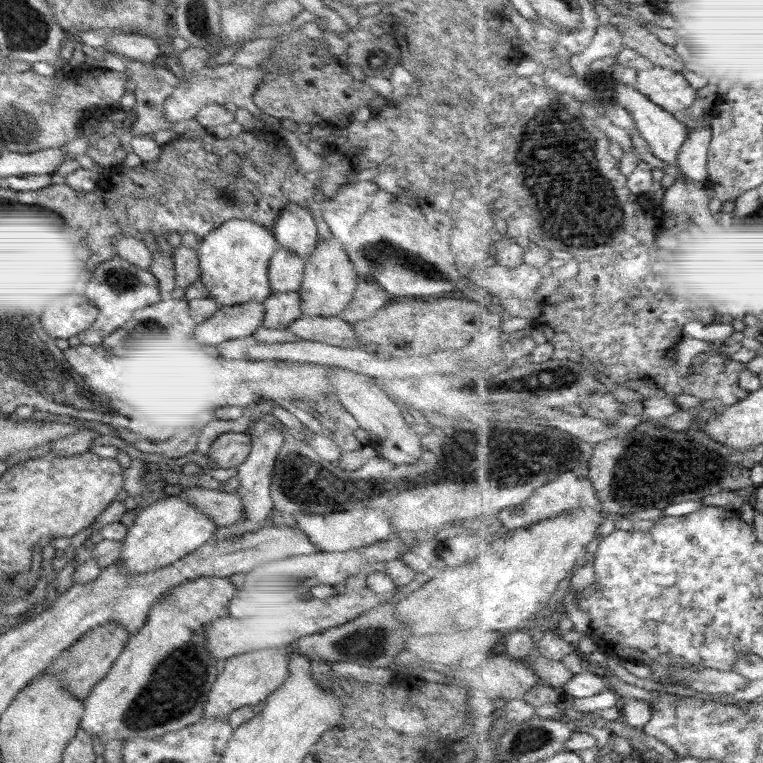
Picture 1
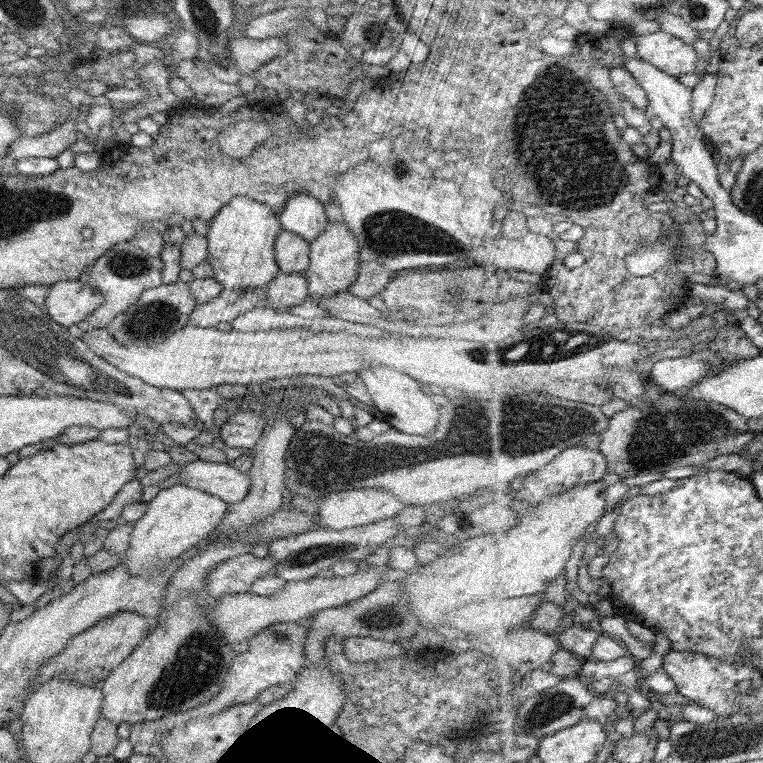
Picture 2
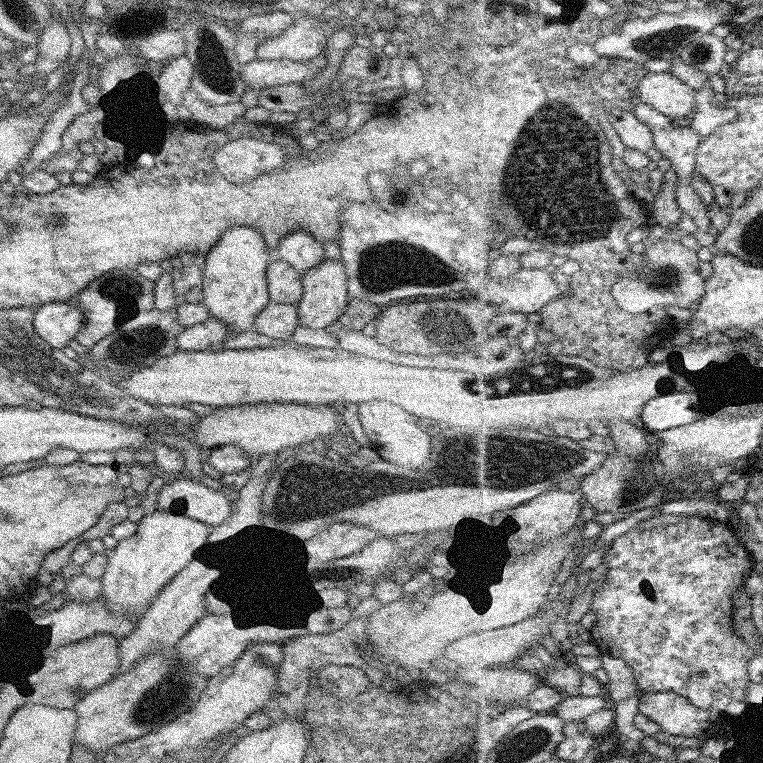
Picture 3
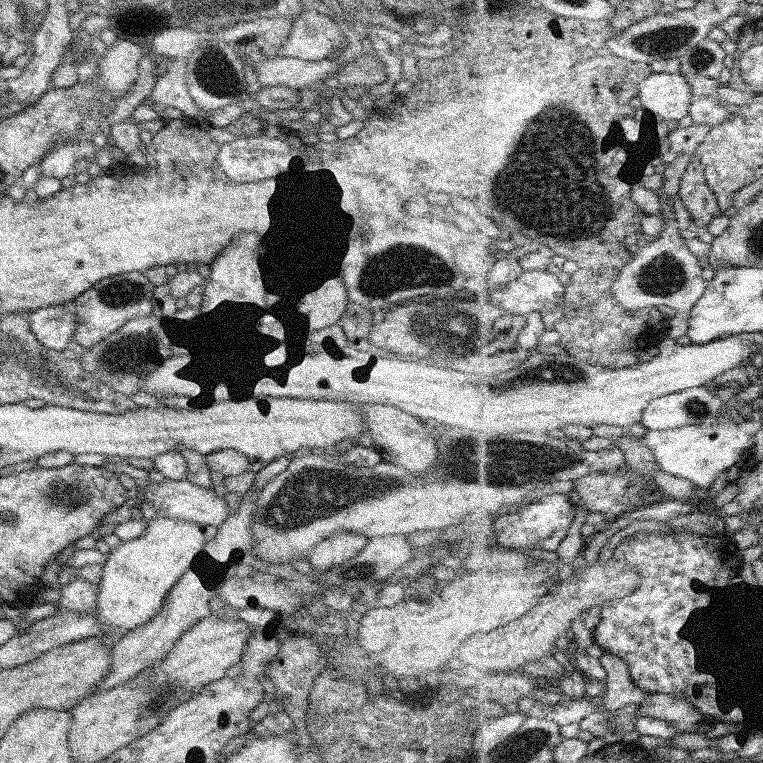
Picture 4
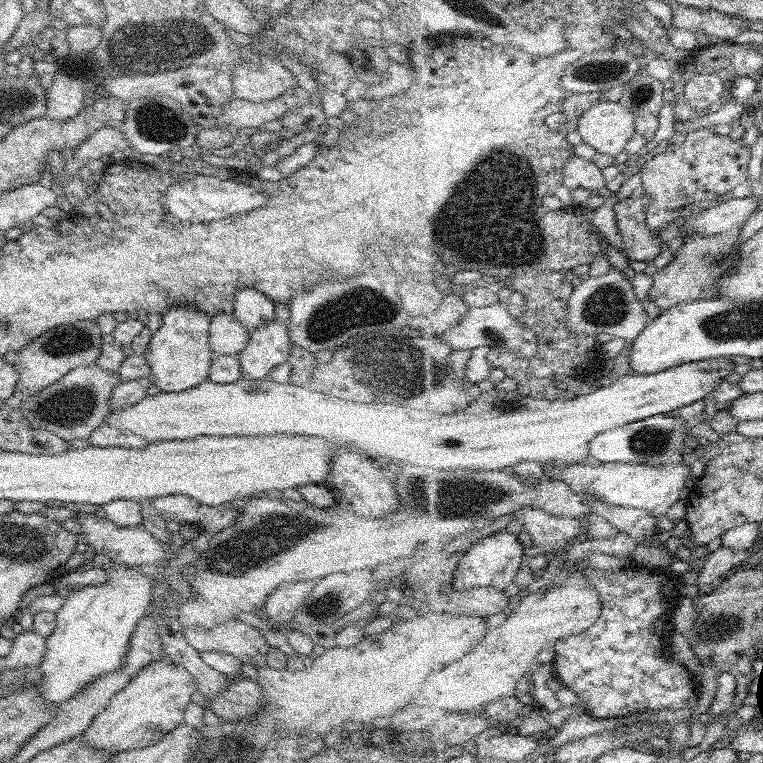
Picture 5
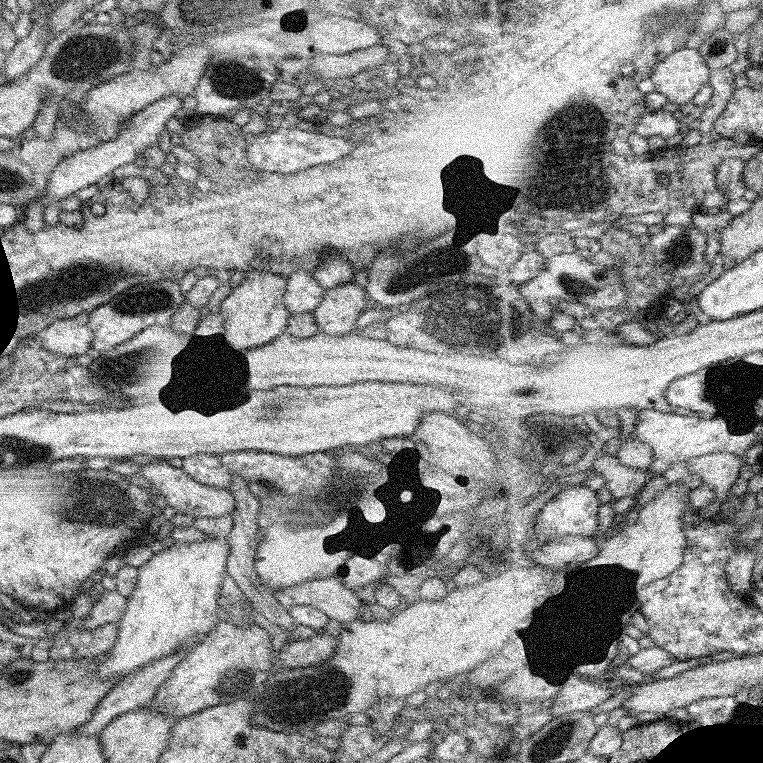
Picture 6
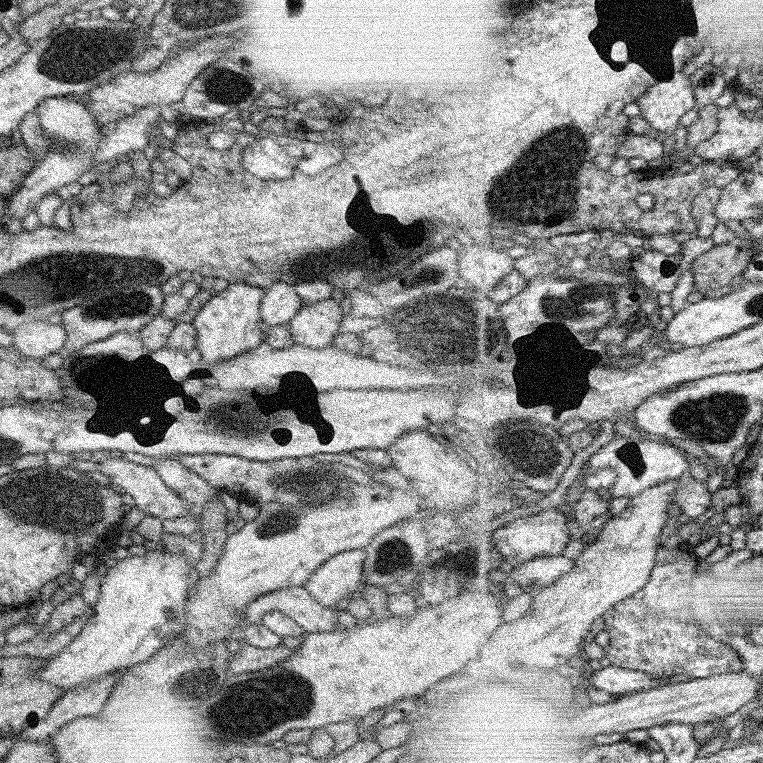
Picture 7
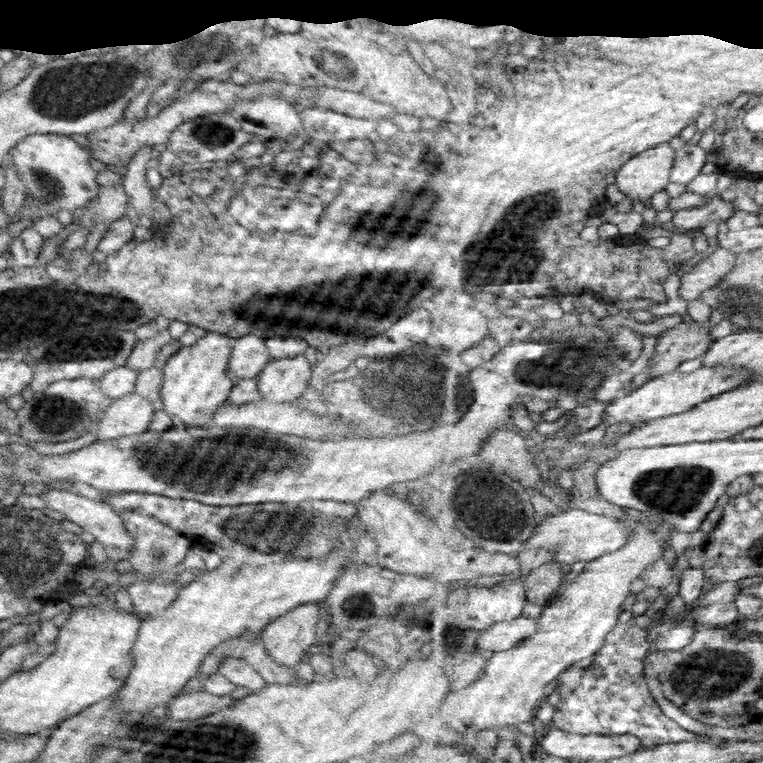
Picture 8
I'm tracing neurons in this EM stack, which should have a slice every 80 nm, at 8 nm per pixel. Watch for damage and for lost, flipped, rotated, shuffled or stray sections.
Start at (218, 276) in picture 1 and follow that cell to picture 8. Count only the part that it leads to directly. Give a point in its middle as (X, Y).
(195, 381)

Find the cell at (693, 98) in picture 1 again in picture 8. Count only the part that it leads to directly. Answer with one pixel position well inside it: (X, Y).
(642, 179)

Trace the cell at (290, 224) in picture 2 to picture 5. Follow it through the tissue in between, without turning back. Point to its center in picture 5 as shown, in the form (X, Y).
(252, 310)

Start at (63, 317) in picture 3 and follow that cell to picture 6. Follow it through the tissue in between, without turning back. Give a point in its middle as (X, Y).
(66, 339)

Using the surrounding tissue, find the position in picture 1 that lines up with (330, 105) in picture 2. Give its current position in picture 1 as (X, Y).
(328, 131)

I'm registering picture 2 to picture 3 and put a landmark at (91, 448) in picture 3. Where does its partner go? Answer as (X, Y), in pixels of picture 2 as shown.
(104, 430)

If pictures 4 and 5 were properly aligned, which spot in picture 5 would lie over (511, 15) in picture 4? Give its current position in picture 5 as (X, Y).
(449, 50)

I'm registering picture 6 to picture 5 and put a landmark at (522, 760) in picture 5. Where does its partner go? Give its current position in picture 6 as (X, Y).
(605, 707)

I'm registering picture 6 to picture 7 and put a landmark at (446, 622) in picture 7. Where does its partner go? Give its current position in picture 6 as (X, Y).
(482, 608)

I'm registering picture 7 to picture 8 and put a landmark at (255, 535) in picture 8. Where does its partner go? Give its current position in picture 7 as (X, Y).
(295, 487)

